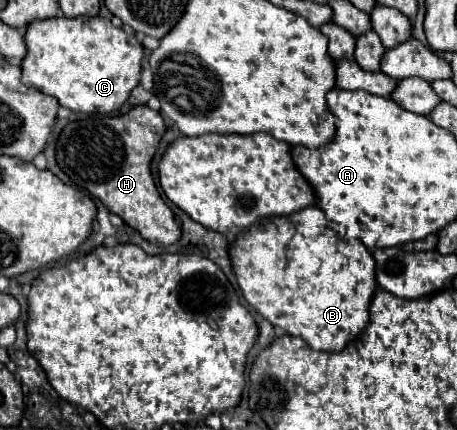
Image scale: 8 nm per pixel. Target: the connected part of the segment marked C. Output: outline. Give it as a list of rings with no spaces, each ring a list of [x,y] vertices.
[[[103,17],[37,19],[25,31],[27,53],[21,61],[21,79],[55,97],[63,107],[81,113],[113,113],[139,85],[143,45],[133,33],[115,27]]]

